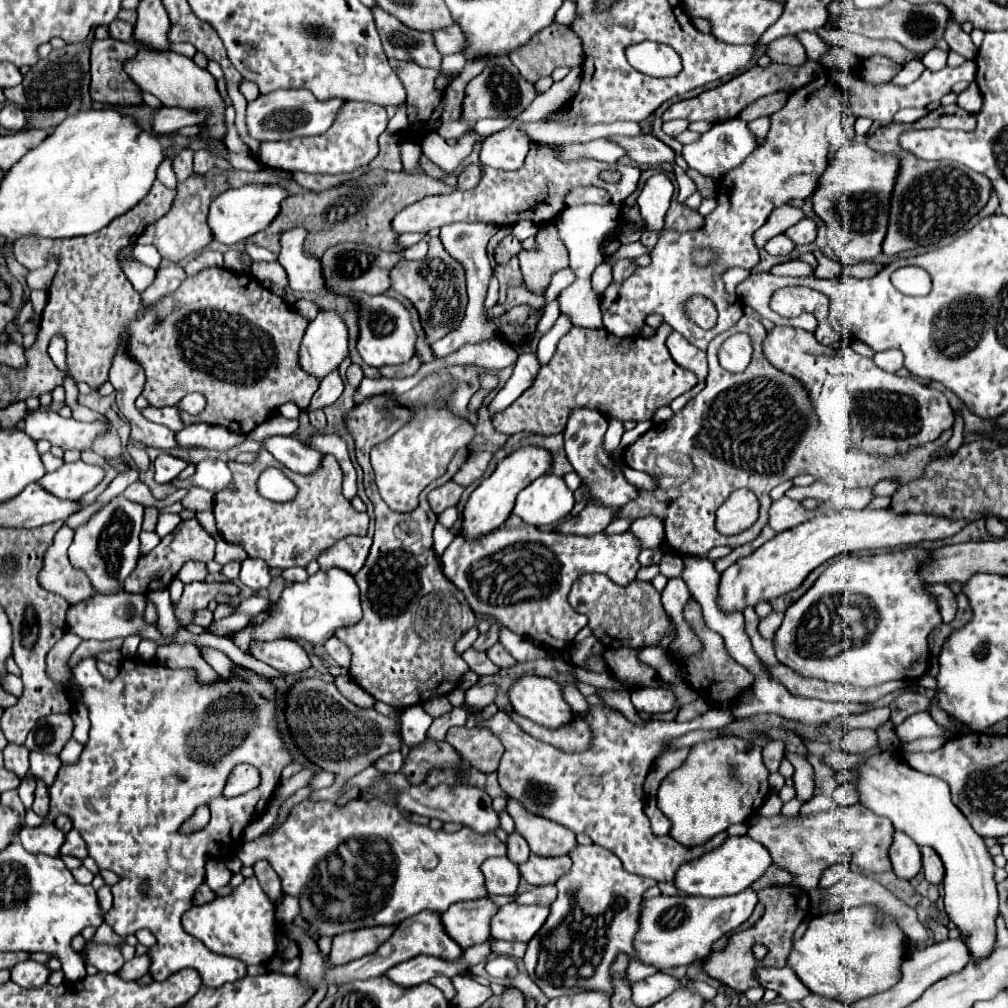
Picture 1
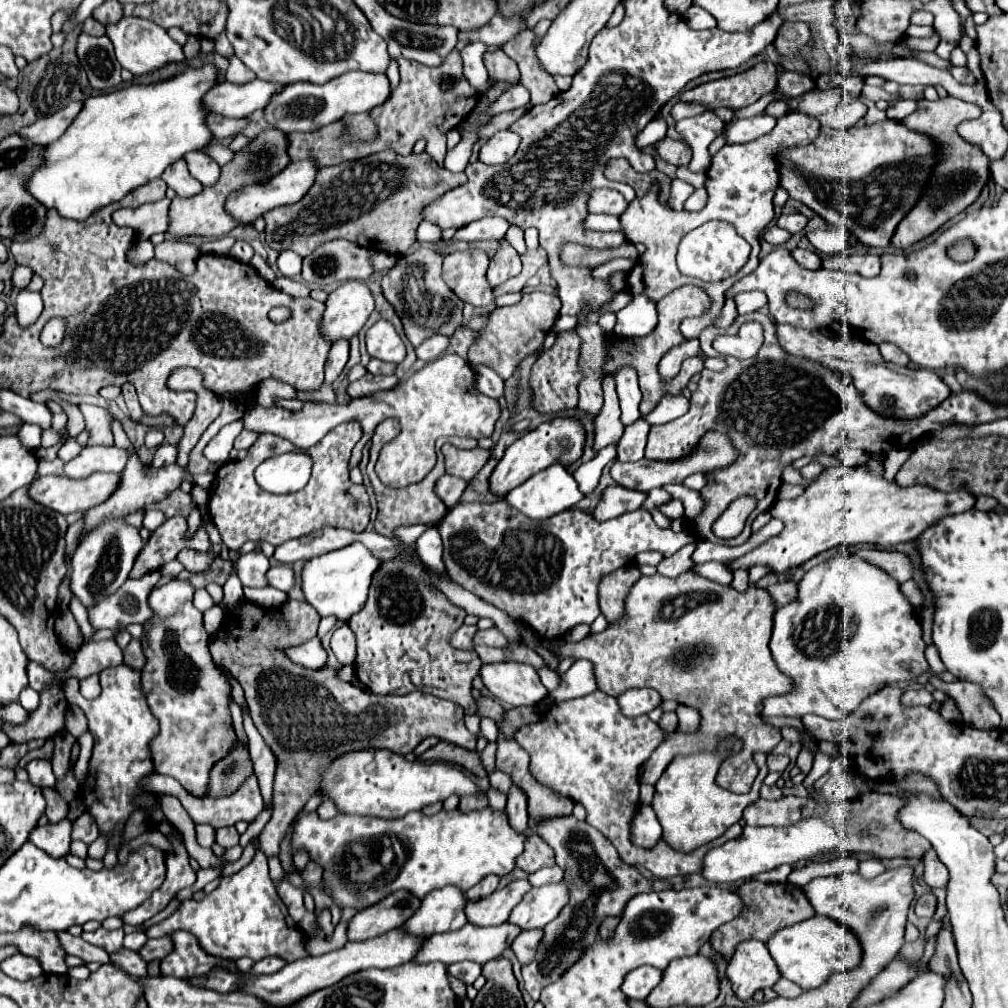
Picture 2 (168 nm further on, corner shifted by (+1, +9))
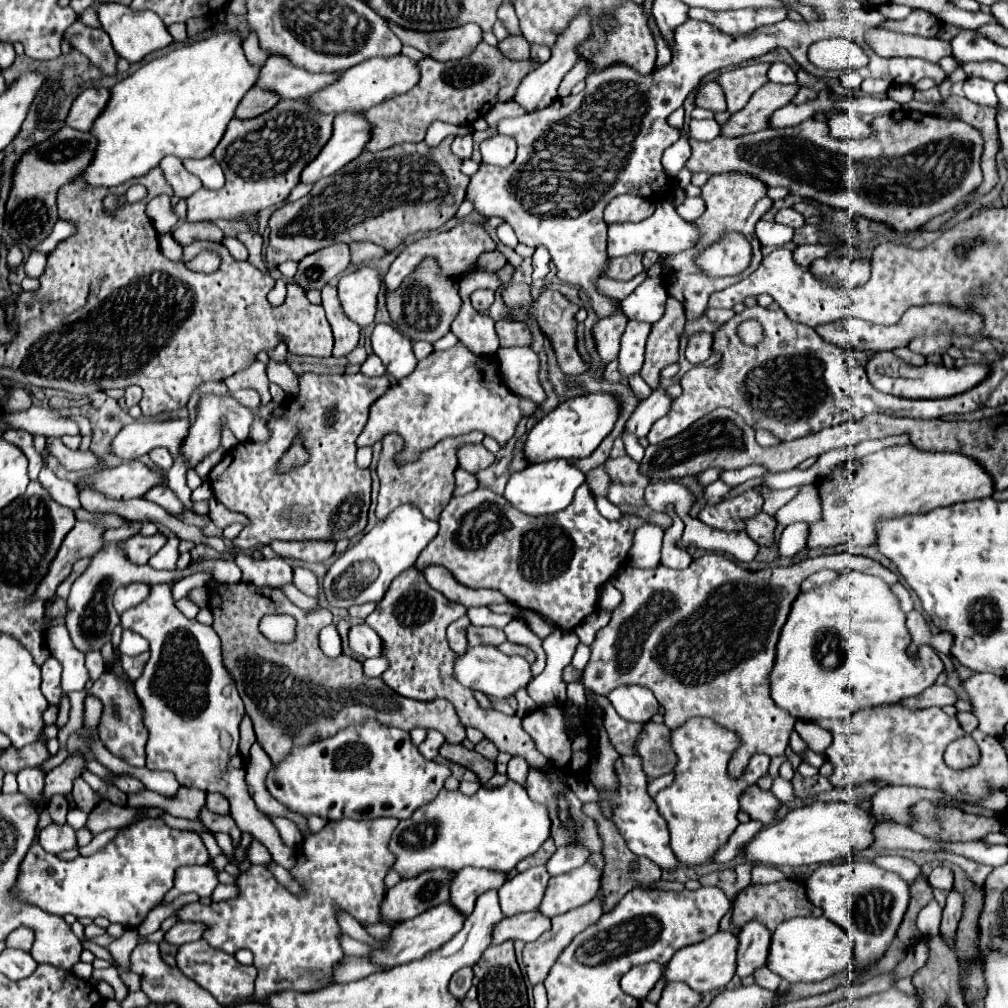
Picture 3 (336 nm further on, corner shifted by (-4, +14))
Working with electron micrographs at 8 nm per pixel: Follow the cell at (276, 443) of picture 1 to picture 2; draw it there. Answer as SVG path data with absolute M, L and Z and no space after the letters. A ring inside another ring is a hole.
M243 429L239 435L237 435L237 439L235 439L235 449L249 449L251 447L251 443L255 441L255 439L259 439L261 437L261 433L257 433L257 431L249 431L249 429Z

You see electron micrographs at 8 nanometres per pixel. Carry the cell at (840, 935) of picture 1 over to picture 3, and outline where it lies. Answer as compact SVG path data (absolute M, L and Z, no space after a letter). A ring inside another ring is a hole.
M792 918L780 924L770 940L766 966L788 984L820 982L842 972L854 958L854 944L850 936L828 918Z

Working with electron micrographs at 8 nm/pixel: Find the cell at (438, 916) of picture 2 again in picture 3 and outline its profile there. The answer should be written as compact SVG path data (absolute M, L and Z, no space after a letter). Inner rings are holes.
M462 868L456 874L456 880L452 882L452 892L450 900L460 908L460 912L470 914L476 898L488 890L498 890L506 882L508 874L500 870L490 870L490 868Z

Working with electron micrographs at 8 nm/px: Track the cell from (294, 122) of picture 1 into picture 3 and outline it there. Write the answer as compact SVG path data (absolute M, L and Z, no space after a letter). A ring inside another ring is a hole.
M396 54L388 58L372 58L372 60L360 62L352 66L350 70L346 70L336 84L310 96L310 100L312 100L312 108L320 108L320 112L338 114L344 110L368 110L388 98L408 92L410 88L418 84L418 80L420 80L420 68L416 66L416 60L404 54Z

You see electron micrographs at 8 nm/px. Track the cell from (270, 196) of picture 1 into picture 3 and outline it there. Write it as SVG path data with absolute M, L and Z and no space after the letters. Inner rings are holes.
M340 112L334 120L332 140L328 140L324 152L320 152L320 156L308 164L308 168L304 168L300 180L314 184L320 178L336 174L364 152L366 144L370 142L370 132L372 124L364 118L364 112Z

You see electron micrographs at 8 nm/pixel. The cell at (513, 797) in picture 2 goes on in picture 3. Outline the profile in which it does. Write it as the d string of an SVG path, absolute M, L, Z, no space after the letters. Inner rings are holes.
M512 756L512 760L508 762L508 778L516 780L518 784L524 784L524 776L528 772L528 762L520 756Z

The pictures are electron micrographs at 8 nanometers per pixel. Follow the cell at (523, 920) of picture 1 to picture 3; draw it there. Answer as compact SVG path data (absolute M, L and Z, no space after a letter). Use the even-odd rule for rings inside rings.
M584 864L560 876L552 876L538 910L552 918L572 908L580 908L596 898L600 890L600 880L602 870L592 864Z

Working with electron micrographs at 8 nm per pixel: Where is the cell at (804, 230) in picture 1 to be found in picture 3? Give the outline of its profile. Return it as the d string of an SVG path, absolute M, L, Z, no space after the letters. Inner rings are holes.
M780 208L780 210L776 212L774 220L776 220L778 224L786 224L786 226L790 226L790 228L802 228L802 226L806 224L806 218L804 218L800 212L796 212L794 208Z

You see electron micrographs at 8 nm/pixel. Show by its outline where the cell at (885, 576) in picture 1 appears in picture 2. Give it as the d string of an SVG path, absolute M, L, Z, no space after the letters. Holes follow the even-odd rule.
M847 553L835 555L805 573L799 583L797 599L785 607L779 607L773 615L769 649L779 669L793 677L797 689L787 695L763 699L763 715L803 717L807 713L815 713L827 719L843 719L871 693L875 685L907 681L929 671L921 625L913 605L901 593L901 583L877 565Z

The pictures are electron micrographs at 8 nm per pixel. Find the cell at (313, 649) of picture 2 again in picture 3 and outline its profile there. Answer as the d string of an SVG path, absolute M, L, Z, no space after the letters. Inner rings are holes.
M334 624L322 628L322 632L320 632L320 648L330 658L336 658L336 656L342 654L342 640L340 640L340 634L338 634Z

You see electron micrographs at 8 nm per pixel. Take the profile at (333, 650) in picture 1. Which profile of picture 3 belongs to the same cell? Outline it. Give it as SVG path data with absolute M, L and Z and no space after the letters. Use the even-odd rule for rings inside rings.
M358 624L350 628L350 648L364 658L384 656L382 640L372 628L368 628L368 624Z

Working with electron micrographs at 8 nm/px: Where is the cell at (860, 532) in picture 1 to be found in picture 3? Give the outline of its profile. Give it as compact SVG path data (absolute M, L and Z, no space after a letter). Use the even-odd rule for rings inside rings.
M904 444L904 446L892 446L876 454L856 461L856 471L854 463L849 471L843 469L840 472L832 472L822 484L820 484L820 498L822 498L822 520L816 524L810 524L810 536L808 536L808 548L814 546L836 546L836 544L850 544L850 546L868 546L876 540L874 528L876 520L882 518L884 514L888 516L902 516L902 514L922 514L930 512L940 506L952 506L956 502L968 502L976 498L988 498L994 492L994 480L986 472L986 468L962 454L956 452L926 452L918 450L914 444Z

